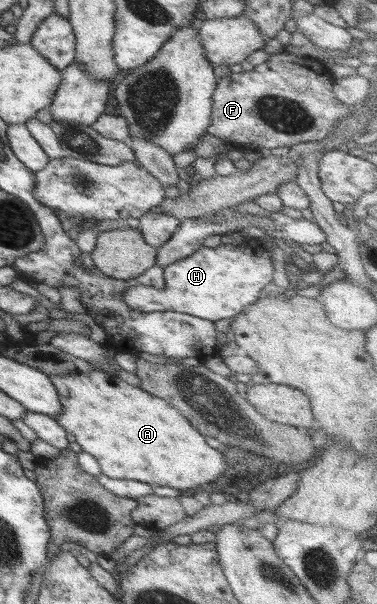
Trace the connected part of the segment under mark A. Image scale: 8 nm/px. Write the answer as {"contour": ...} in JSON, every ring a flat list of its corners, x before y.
{"contour":[[102,370,74,375,48,375,58,394,60,414,56,423,74,437,81,451,92,455,98,463,100,473,108,479,127,479,146,483,151,487,171,487,176,491,185,489,212,488,217,479,227,471,226,459,220,451,208,446,188,421,163,399,158,399,142,388,130,386,118,376]]}

